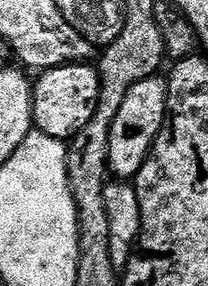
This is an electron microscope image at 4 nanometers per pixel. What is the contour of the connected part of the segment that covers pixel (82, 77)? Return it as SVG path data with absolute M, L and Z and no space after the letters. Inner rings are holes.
M87 62L67 63L64 67L50 67L34 83L32 93L32 122L35 130L55 139L71 141L78 132L90 125L94 109L98 109L100 72Z

